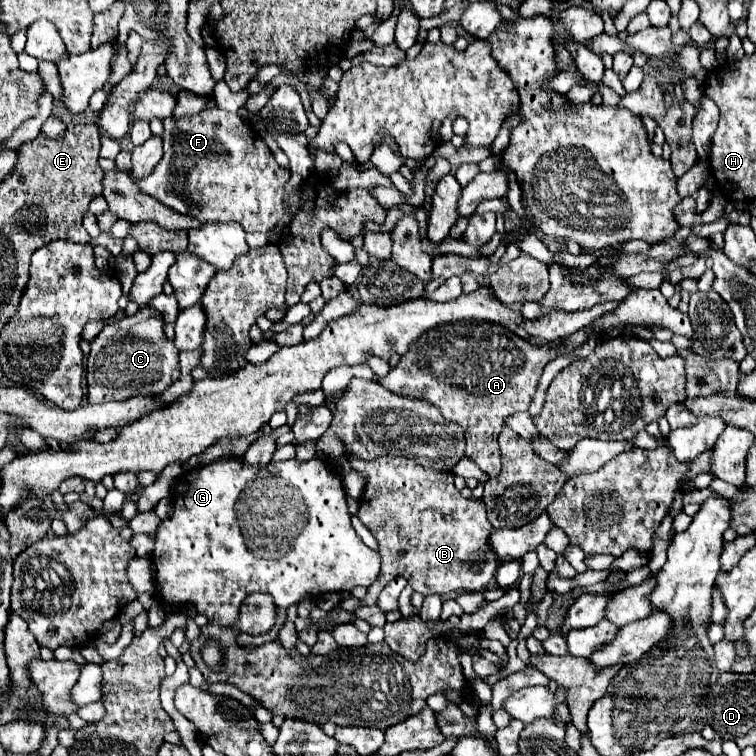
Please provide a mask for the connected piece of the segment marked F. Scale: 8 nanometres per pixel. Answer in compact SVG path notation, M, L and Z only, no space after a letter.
M207 108L195 116L183 116L179 120L167 118L163 120L163 148L165 154L161 162L155 166L151 176L135 178L129 172L129 178L137 184L143 194L153 196L161 204L181 212L195 216L201 222L239 222L245 232L271 232L277 222L285 216L285 184L289 180L289 172L281 168L263 138L249 126L247 120L239 118L233 112L221 108Z

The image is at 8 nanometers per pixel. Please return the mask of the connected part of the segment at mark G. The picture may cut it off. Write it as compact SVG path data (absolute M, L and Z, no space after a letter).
M219 458L207 466L185 472L173 488L175 512L171 518L161 520L155 532L155 550L151 556L153 566L159 566L159 578L155 578L159 600L167 606L191 604L199 614L205 614L209 622L227 628L237 624L239 606L247 594L267 592L277 604L275 626L263 636L237 634L239 644L265 644L277 640L291 604L307 596L353 590L359 584L371 586L375 574L379 574L379 554L365 546L353 530L341 478L333 472L335 470L319 458L307 462L293 458L269 462L267 466L247 466L239 458Z

